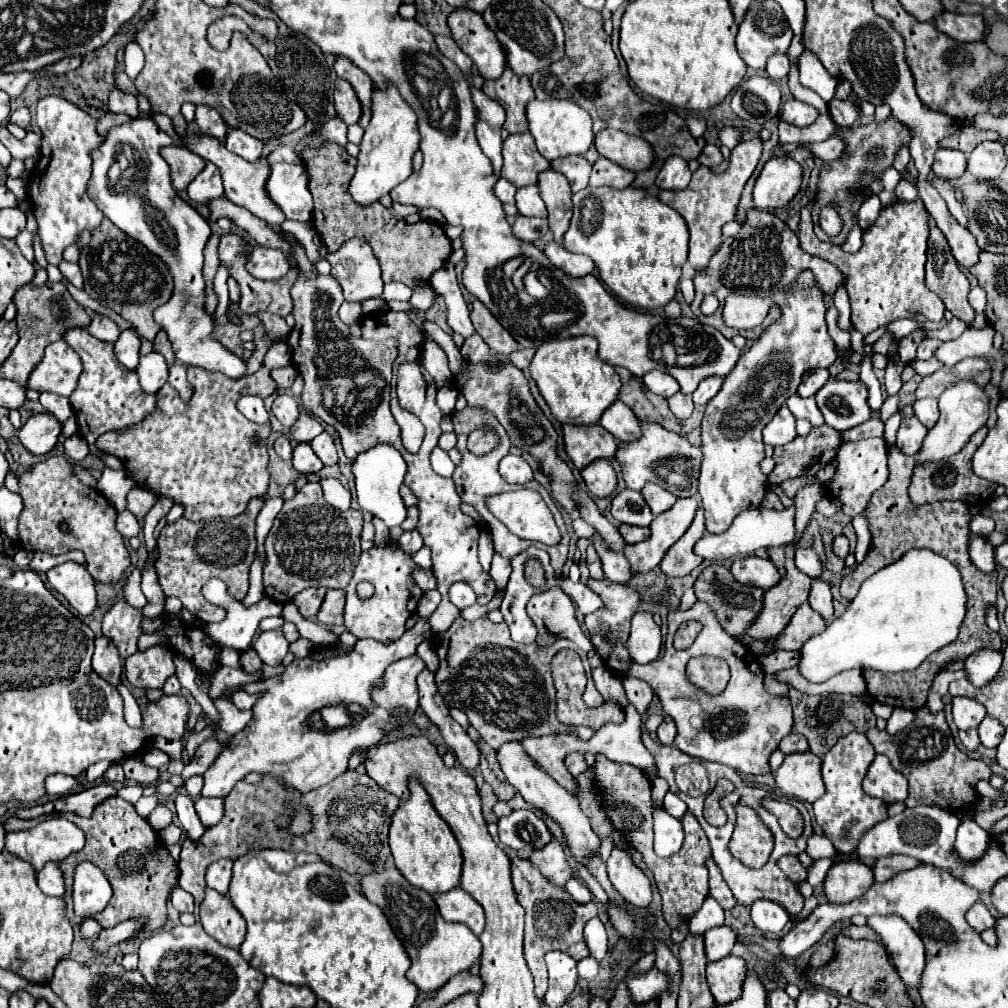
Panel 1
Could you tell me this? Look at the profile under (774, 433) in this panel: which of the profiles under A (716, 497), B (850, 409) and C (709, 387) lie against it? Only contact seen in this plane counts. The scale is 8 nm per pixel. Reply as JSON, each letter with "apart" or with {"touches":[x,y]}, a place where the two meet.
{"A":{"touches":[766,424]},"B":"apart","C":"apart"}

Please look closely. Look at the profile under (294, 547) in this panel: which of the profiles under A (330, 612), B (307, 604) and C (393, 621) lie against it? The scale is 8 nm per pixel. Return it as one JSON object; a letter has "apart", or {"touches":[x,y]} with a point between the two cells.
{"A":{"touches":[336,588]},"B":{"touches":[307,588]},"C":{"touches":[353,570]}}

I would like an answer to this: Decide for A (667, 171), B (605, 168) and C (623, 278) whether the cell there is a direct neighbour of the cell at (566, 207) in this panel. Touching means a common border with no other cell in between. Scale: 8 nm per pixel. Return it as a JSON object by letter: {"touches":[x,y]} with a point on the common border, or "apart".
{"A":"apart","B":"apart","C":{"touches":[570,219]}}

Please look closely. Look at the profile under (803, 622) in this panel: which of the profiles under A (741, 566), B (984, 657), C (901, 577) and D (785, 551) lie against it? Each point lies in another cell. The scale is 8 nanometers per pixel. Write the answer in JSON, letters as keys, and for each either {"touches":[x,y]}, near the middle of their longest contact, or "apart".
{"A":"apart","B":"apart","C":{"touches":[812,635]},"D":{"touches":[790,618]}}

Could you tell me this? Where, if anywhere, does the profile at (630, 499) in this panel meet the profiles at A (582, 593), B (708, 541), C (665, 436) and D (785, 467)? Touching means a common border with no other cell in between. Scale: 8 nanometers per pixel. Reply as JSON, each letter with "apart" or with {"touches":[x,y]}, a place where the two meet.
{"A":"apart","B":"apart","C":{"touches":[633,490]},"D":"apart"}

